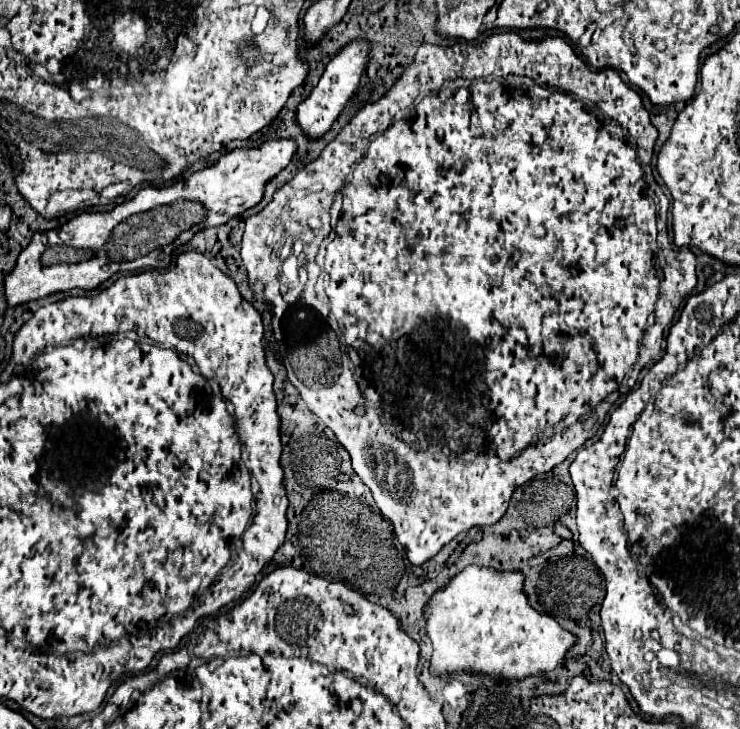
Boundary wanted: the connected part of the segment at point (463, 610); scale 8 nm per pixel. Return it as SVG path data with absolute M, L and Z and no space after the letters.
M467 566L449 582L445 588L437 590L427 606L425 606L425 620L427 620L427 636L433 642L431 654L431 674L435 676L451 676L451 674L485 674L491 676L495 682L499 680L525 680L529 676L545 676L547 672L565 664L569 648L577 644L577 636L565 630L553 616L537 612L531 604L527 594L523 592L523 572L501 572L487 566Z

